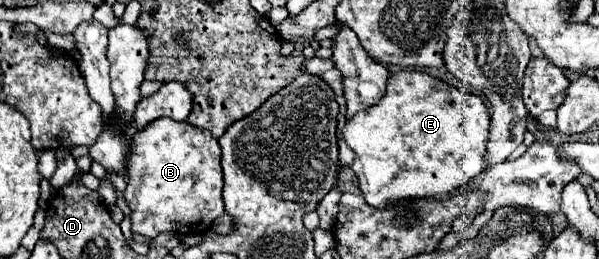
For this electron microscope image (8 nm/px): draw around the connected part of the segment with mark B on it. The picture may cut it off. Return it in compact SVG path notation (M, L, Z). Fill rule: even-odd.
M160 117L156 121L152 121L148 127L144 127L142 131L138 131L134 135L134 147L132 147L132 155L128 159L128 185L126 185L126 191L124 191L124 199L126 199L126 205L132 209L132 233L134 235L144 235L148 239L154 239L156 235L160 233L178 233L178 235L204 235L204 231L210 229L212 221L218 219L220 215L224 215L224 203L222 203L222 165L220 165L220 157L222 157L222 151L220 151L220 143L206 131L206 129L198 129L190 123L178 123L178 121L172 121L170 117Z

